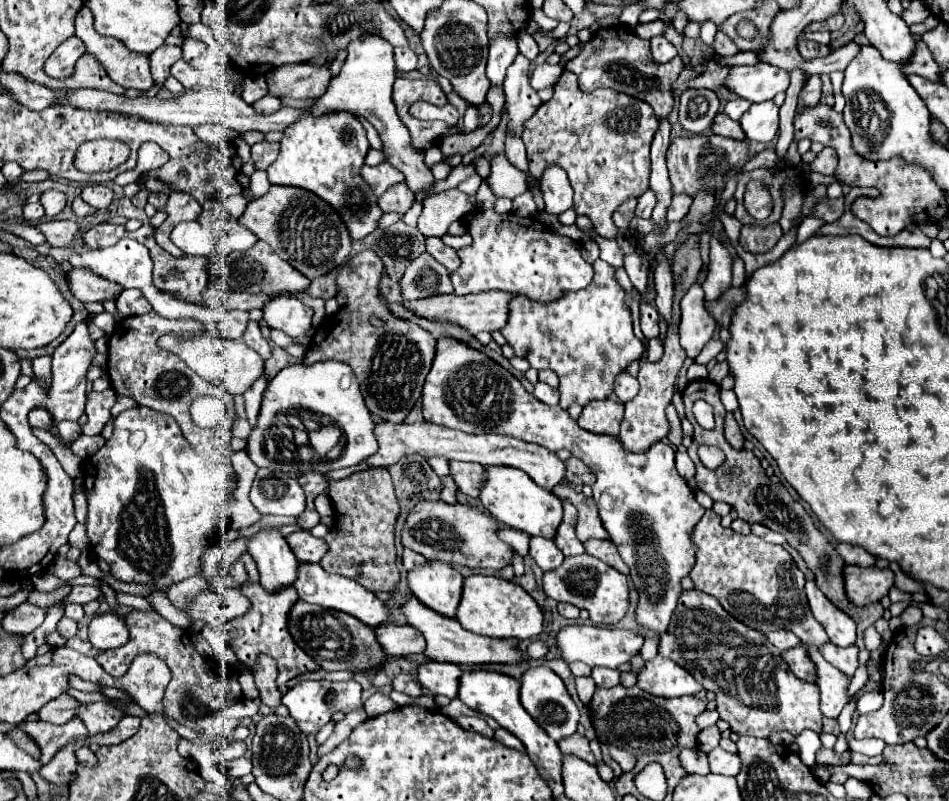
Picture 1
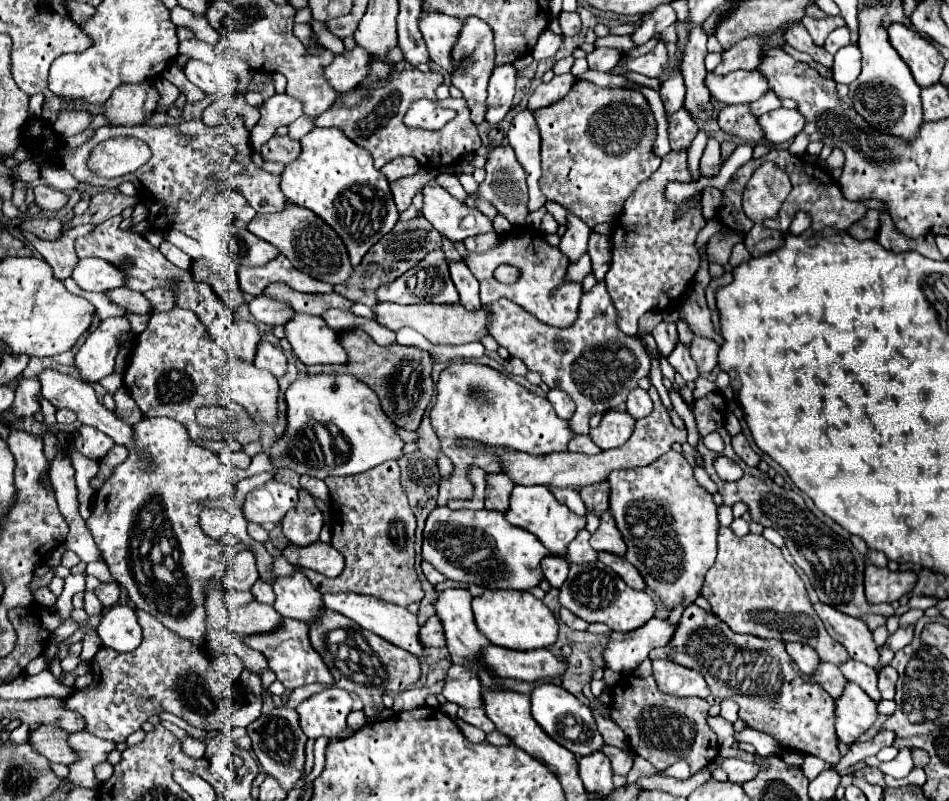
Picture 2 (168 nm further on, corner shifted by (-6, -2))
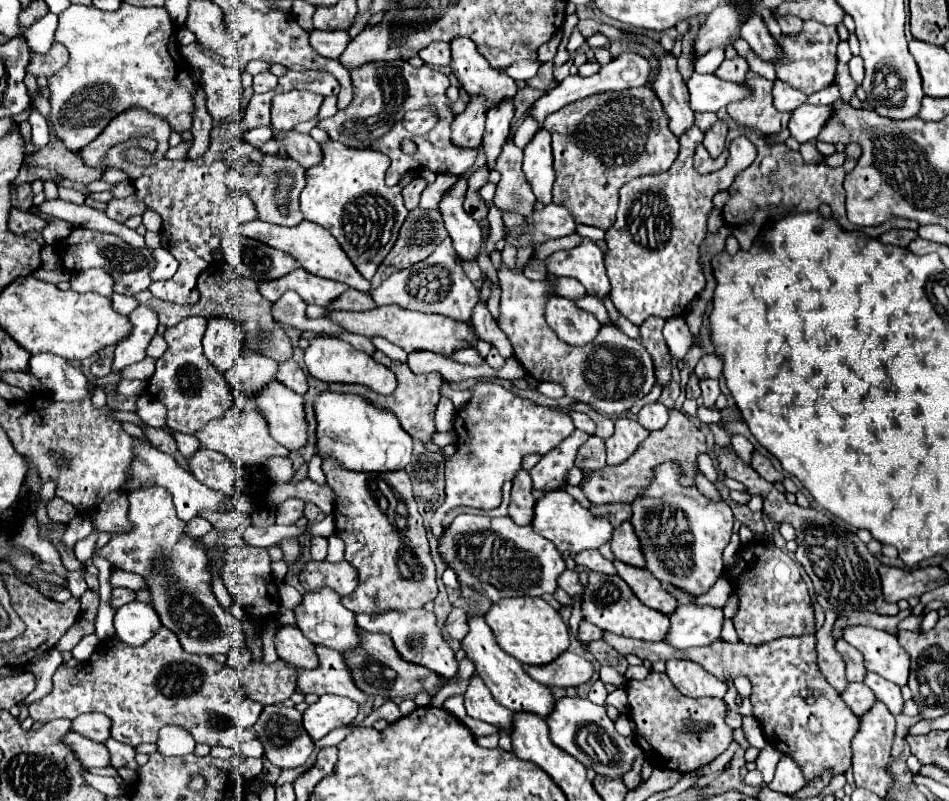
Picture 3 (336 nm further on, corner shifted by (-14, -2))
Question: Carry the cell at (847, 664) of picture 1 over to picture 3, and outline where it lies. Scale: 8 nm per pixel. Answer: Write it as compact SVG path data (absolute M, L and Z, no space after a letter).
M866 672L864 684L868 684L868 688L876 694L876 698L878 698L880 702L884 702L894 716L902 712L904 700L902 700L900 688L898 688L894 682L888 682L888 680L884 680L882 676L878 676L878 674L874 674L874 672Z

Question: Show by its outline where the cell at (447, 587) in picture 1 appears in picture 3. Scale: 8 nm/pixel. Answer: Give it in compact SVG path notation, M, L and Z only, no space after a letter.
M468 614L468 634L462 638L462 650L466 652L466 658L470 662L474 662L476 666L476 672L478 676L484 680L484 684L490 688L494 700L506 708L510 708L512 712L534 712L542 718L546 718L554 706L554 696L552 692L534 682L524 670L522 670L522 664L506 654L502 648L498 648L498 642L494 640L494 634L490 632L490 626L486 624L486 618L482 614L474 614L470 616Z

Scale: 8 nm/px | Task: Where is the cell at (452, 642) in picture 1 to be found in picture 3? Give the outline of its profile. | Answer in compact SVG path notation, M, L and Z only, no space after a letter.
M562 652L556 660L542 666L524 666L524 672L544 686L580 686L594 674L592 662L574 652Z

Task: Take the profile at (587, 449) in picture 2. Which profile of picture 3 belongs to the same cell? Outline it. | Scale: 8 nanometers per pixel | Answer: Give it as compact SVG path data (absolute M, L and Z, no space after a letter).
M590 436L586 444L580 446L578 456L576 456L576 466L580 470L596 470L606 466L606 448L604 440L598 436Z

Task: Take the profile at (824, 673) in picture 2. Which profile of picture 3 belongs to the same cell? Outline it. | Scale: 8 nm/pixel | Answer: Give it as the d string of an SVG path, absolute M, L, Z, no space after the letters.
M850 682L846 686L846 690L842 692L842 700L850 706L850 710L856 716L862 716L862 712L866 712L866 708L870 708L870 704L874 704L876 696L874 696L874 692L866 684Z

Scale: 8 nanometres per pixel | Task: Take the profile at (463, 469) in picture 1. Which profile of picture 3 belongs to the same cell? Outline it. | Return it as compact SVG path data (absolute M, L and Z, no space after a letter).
M526 470L518 472L518 476L514 478L514 486L512 486L512 496L510 496L510 506L508 506L508 516L520 524L526 526L530 524L530 516L534 516L532 506L534 506L534 496L532 496L532 480L528 476Z

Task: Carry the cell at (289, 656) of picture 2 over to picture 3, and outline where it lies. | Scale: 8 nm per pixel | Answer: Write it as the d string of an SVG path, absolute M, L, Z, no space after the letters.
M316 644L314 650L318 656L318 668L314 668L314 670L298 668L298 682L296 682L298 690L302 690L304 694L314 692L318 696L340 694L358 704L366 702L368 696L364 692L360 692L356 688L356 684L352 684L354 680L346 668L346 662L342 660L342 656L322 644Z

